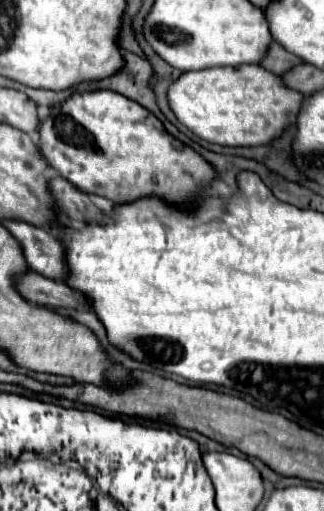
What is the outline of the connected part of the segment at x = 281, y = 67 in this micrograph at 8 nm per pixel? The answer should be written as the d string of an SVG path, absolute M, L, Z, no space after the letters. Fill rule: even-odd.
M274 41L274 43L268 45L268 49L266 49L266 53L264 53L264 59L260 59L258 65L264 67L266 71L272 71L272 73L280 75L280 73L288 71L292 65L298 65L298 63L302 63L302 59L298 59L296 55L292 57L286 49L282 49L282 47Z

